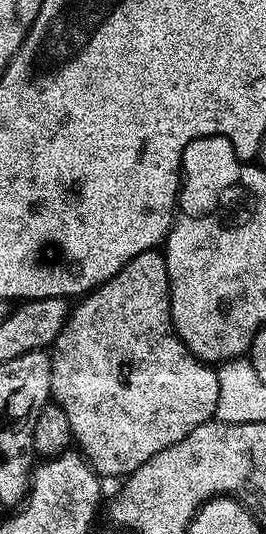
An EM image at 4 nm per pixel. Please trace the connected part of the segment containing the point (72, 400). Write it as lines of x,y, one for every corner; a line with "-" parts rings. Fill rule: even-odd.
157,249
140,252
132,260
116,272
108,281
98,289
90,291
81,299
78,307
69,311
62,330
58,333
52,349
49,351
50,363
52,364
52,384
50,393
53,401
58,403
64,412
68,412
68,424
74,433
73,441
78,442
77,449
90,463
94,473
99,476
107,474
110,478
121,479
130,475
140,464
144,464
156,452
184,440
184,436
191,434
200,424
211,421
218,413
218,397
220,396
220,384
218,383
218,371
213,365
207,364
196,357
184,343
178,339
178,333
174,331
174,321
170,315
170,281
168,280
168,268
166,267
165,253

